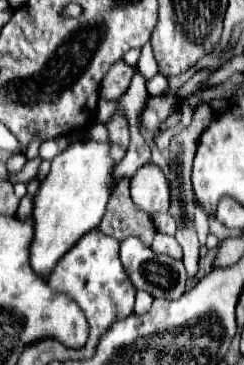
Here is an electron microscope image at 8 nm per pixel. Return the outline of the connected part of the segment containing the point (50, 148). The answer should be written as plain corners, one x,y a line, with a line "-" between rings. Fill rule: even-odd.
62,136
62,138
58,138
58,140
44,140
44,142
40,144
40,158
42,158
42,160
52,160
52,158
54,158
58,152
62,152
68,144
70,144
70,142
68,142
66,136

